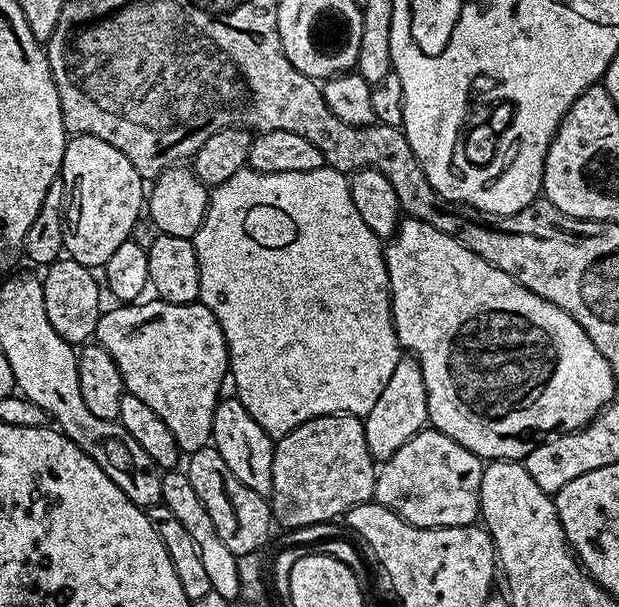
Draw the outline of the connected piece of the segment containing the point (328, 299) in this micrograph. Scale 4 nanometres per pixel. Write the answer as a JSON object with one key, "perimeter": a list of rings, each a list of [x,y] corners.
{"perimeter":[[[323,165],[312,172],[260,172],[243,168],[236,172],[224,184],[213,187],[208,194],[206,215],[200,228],[193,236],[194,251],[200,268],[199,299],[216,316],[220,328],[224,332],[224,340],[230,357],[229,377],[234,378],[234,390],[239,402],[244,404],[248,416],[264,428],[269,438],[279,439],[288,436],[300,424],[325,414],[357,414],[364,416],[372,412],[372,404],[384,392],[384,384],[392,372],[396,372],[396,364],[400,357],[398,337],[394,331],[394,317],[390,311],[390,285],[386,271],[386,255],[383,243],[364,224],[360,212],[356,212],[356,204],[352,204],[350,180],[347,175]]]}

